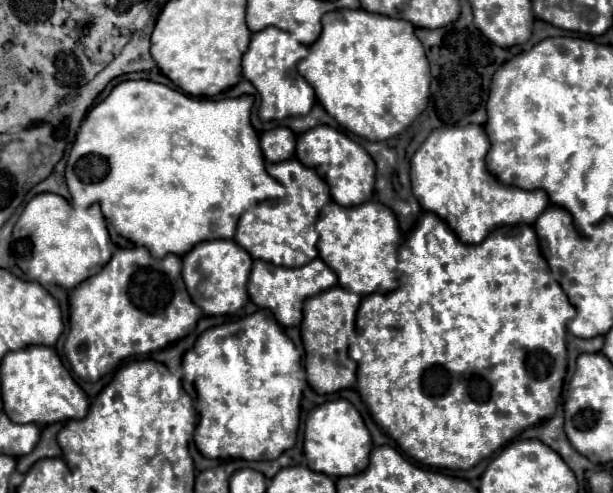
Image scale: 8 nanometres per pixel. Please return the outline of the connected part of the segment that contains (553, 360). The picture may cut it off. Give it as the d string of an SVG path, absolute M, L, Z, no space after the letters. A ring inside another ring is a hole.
M424 213L416 231L410 239L403 238L398 228L398 278L400 285L396 291L390 293L372 293L362 299L360 311L356 315L356 339L349 346L349 355L357 361L356 389L364 403L368 405L374 421L398 443L398 447L412 457L414 461L436 467L436 469L470 469L480 463L484 457L490 457L496 449L506 445L516 433L546 421L556 411L556 401L561 396L566 375L566 335L567 323L576 315L576 309L570 305L568 297L564 295L562 287L550 279L548 263L542 257L536 241L536 233L530 225L506 225L492 231L480 245L464 245L456 239L450 227L438 219L434 213Z

